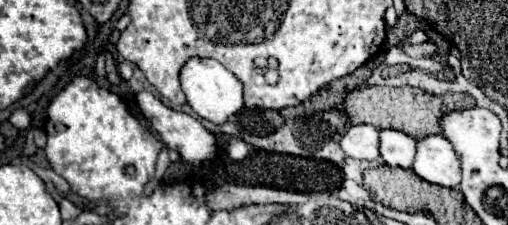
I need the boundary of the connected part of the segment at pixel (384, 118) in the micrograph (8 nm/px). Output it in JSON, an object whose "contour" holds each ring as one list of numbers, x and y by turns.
{"contour":[[402,86,402,88,360,88,354,90,352,94,348,94,348,98,344,100,344,110,350,116,352,124,370,124,378,130,400,130,408,136,412,136,414,140,426,138,430,134,442,134,440,128,440,118,442,114,446,114,448,110,468,110,472,108,472,96,468,94,446,94,446,96,430,96,424,94,424,90,416,90,412,86]]}

